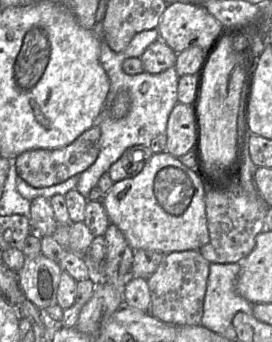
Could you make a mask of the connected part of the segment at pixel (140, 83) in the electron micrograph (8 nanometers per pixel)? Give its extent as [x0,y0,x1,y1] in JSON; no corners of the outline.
[16,22,179,201]

